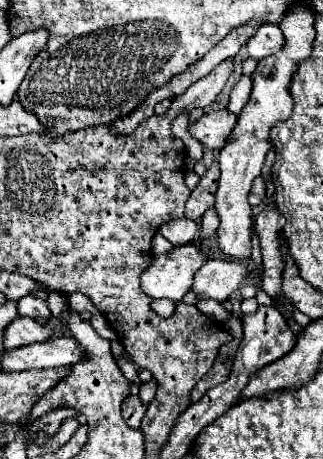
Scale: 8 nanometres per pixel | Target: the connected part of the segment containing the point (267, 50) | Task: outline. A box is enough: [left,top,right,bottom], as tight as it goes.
[248,23,284,59]

